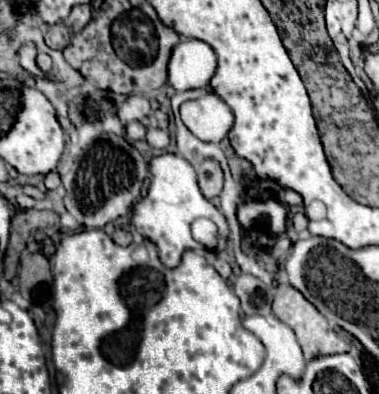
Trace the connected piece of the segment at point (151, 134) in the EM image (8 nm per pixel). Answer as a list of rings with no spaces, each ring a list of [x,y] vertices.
[[[150,129],[148,131],[148,139],[158,149],[164,149],[170,143],[170,135],[166,131],[160,131],[160,129]]]

